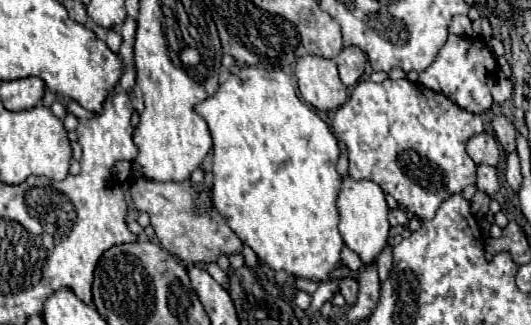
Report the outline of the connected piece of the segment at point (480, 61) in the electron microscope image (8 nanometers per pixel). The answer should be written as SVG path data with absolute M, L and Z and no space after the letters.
M449 34L447 44L441 48L437 60L419 74L419 82L435 92L445 94L453 102L457 102L461 108L469 112L485 112L491 108L491 86L497 80L497 60L493 52L485 46L485 42L477 38L465 38Z

